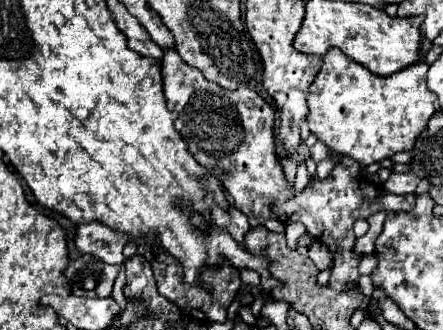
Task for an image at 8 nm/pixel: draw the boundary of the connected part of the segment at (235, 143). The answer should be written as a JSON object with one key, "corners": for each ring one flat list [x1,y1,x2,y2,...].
{"corners":[[165,48,163,52,165,54,161,62,167,108,179,114,175,128,187,140,189,152,199,160,199,164,229,172,229,178,225,178,225,190,229,192,229,200,233,202,233,206,249,218,251,228,265,224,267,218,277,218,285,224,303,222,307,234,325,244,333,254,333,274,329,286,341,292,347,290,347,282,357,284,359,256,353,252,353,222,359,218,369,218,373,212,379,210,411,210,415,194,397,196,381,190,379,206,379,190,369,180,365,180,363,186,359,164,355,164,355,160,351,158,343,158,335,164,325,180,311,178,309,186,301,194,293,196,293,188,287,186,285,174,275,156,275,138,271,128,275,120,273,108,247,84,241,84,235,90,223,90,217,84,205,80,197,68,183,64,181,56,175,50]]}

